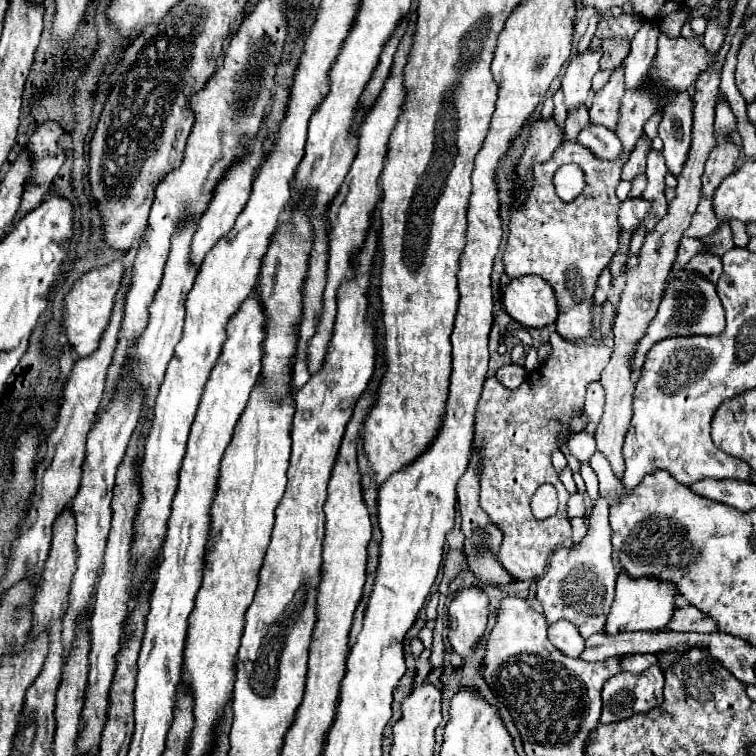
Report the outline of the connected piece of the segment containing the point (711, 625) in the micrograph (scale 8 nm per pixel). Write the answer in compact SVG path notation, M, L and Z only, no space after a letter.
M683 605L683 607L675 609L675 617L661 630L715 633L715 631L719 631L719 627L703 611L695 609L693 605Z

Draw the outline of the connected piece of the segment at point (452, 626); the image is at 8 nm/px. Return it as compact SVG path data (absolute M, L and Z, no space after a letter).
M479 587L461 589L449 605L447 637L453 649L467 657L483 639L489 621L489 597Z

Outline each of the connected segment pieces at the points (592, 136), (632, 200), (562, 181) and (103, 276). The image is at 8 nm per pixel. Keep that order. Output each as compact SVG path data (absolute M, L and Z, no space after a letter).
M589 125L587 129L583 129L583 133L579 133L577 141L579 145L585 145L599 159L617 161L623 155L623 145L619 137L607 127Z
M627 197L625 201L621 201L621 209L619 209L621 229L633 231L637 225L641 225L641 221L649 213L649 209L651 209L651 201L643 199L643 197Z
M561 165L555 171L553 185L557 189L557 195L563 201L573 201L581 193L581 189L585 185L583 171L577 171L577 165Z
M113 261L111 265L91 269L73 285L69 295L65 297L65 311L67 311L67 319L63 323L65 335L69 343L75 347L75 351L79 353L79 357L87 357L99 347L103 331L107 329L107 323L111 319L111 309L115 305L115 295L123 281L123 273L125 269L121 261Z

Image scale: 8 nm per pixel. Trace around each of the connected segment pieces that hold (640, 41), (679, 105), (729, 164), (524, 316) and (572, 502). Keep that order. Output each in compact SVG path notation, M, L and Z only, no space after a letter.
M645 21L643 27L635 33L631 39L631 51L625 61L625 83L627 89L633 89L645 81L647 69L651 67L651 61L657 51L657 37L659 37L659 27L651 21Z
M687 93L667 97L665 115L659 123L659 137L663 139L663 157L671 175L679 175L691 147L691 101Z
M717 135L717 147L709 155L705 163L705 173L703 173L703 187L701 195L705 199L713 197L713 191L719 187L719 183L735 171L735 161L739 159L739 149L737 145L731 143L729 137Z
M541 277L513 279L503 289L505 311L523 327L551 327L557 321L557 301L551 285Z
M577 493L577 495L571 495L569 497L569 503L567 503L567 517L583 517L585 515L585 503L583 503L583 497Z

